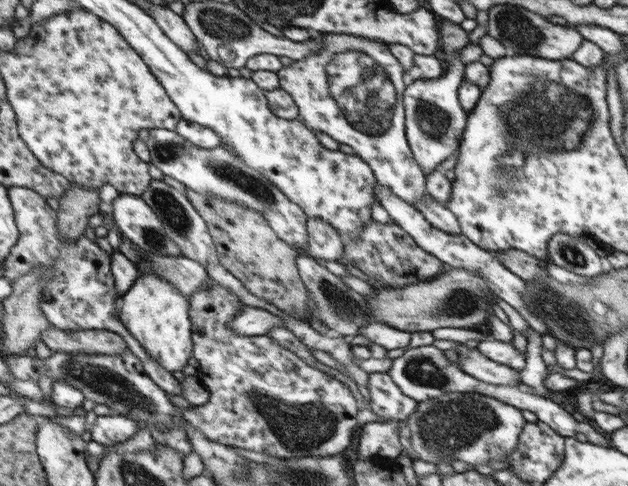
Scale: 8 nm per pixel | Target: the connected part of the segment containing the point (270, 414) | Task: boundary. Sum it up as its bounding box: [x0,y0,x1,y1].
[182,277,360,458]

